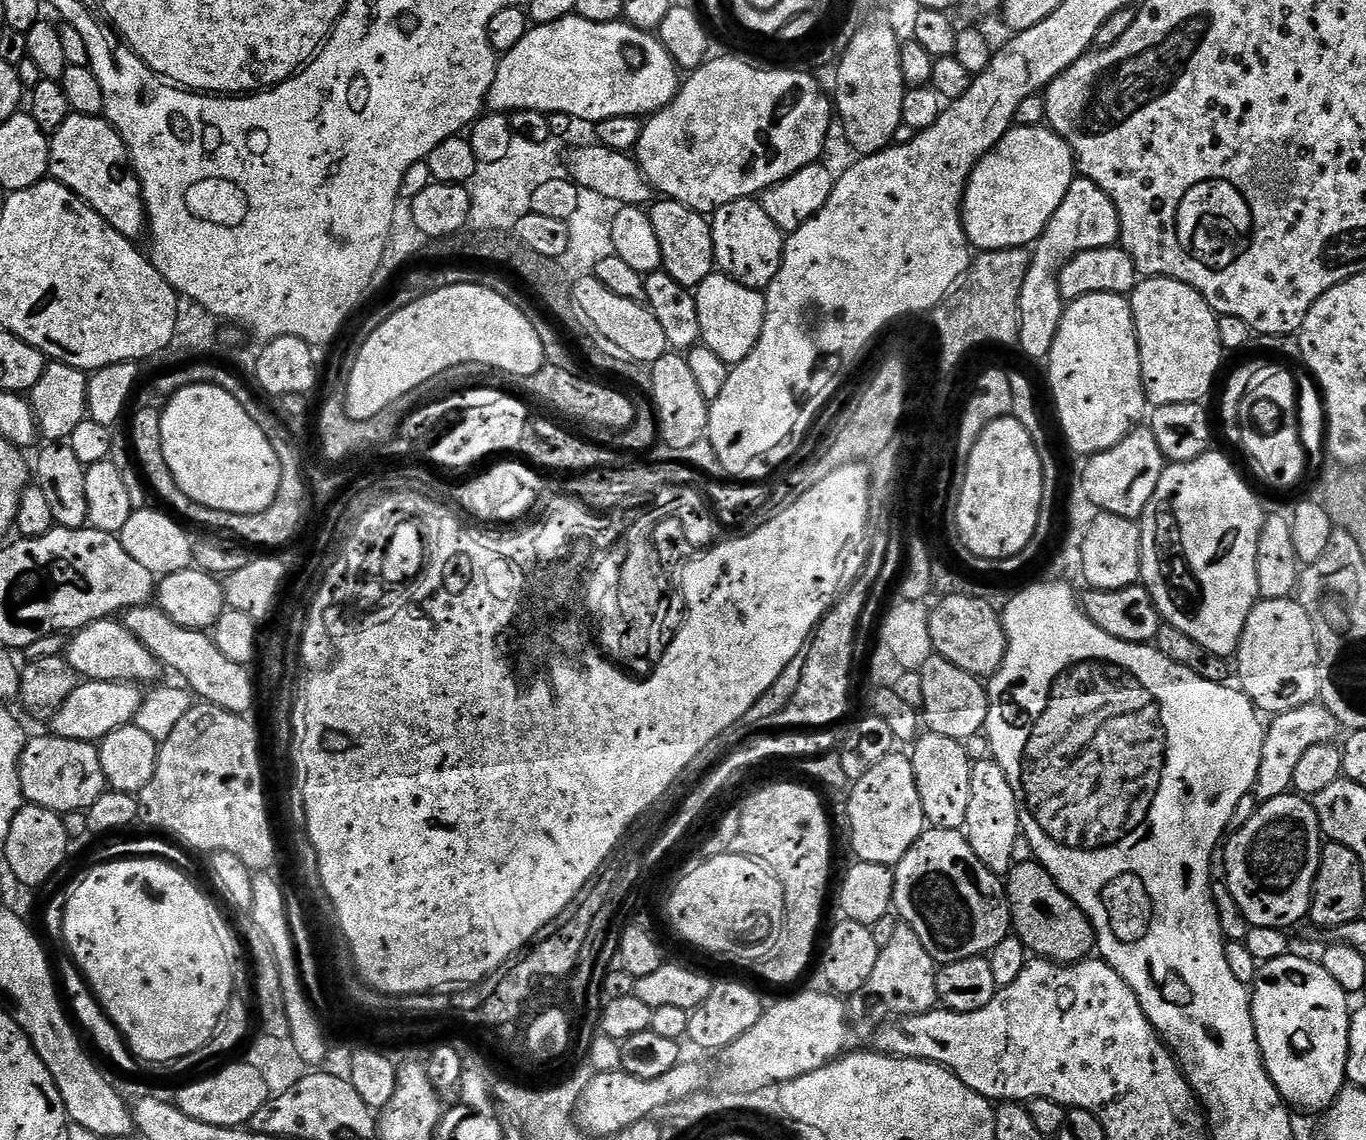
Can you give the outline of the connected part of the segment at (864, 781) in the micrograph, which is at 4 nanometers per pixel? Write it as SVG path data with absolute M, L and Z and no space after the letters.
M893 754L882 758L878 766L873 766L869 772L862 774L862 778L855 780L851 788L852 793L848 796L848 828L852 831L852 852L856 855L855 859L859 862L894 866L926 830L922 797L918 794L911 755Z

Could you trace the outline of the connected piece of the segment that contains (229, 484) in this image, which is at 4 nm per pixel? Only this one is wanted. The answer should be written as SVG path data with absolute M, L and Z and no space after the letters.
M212 383L186 386L168 399L160 417L162 418L162 454L182 494L186 494L194 502L210 510L229 512L235 516L258 514L274 502L284 473L276 453L276 445L272 443L269 433L267 431L264 433L260 429L261 421L251 416L242 406L242 402L234 398L234 394Z

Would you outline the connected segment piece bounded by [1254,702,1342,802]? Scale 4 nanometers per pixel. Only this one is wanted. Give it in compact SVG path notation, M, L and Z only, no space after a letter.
M1319 702L1286 710L1273 715L1271 720L1262 742L1262 766L1258 766L1258 778L1254 789L1254 795L1260 802L1285 795L1292 788L1294 769L1297 768L1302 754L1306 754L1310 746L1333 743L1337 739L1335 736L1342 732L1342 726L1336 721L1334 714L1330 714L1330 710Z

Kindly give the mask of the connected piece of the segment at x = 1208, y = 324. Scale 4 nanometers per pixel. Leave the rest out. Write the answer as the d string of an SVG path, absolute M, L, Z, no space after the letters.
M1165 276L1141 279L1130 293L1130 303L1138 338L1145 401L1152 408L1174 406L1178 402L1195 404L1203 401L1203 396L1211 390L1212 383L1220 372L1220 363L1226 359L1218 338L1218 317L1215 310L1208 305L1206 298L1202 298L1202 294L1198 294L1198 290L1194 290L1186 282L1178 282Z

